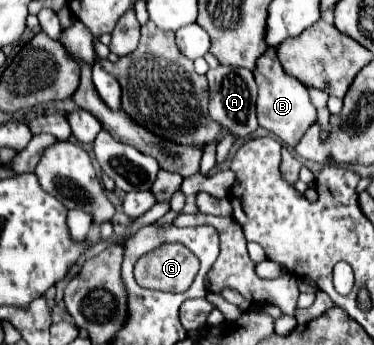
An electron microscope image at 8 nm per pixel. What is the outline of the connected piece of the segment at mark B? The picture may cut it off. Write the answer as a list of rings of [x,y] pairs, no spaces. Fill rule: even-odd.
[[[269,48],[255,66],[255,80],[259,86],[259,98],[257,98],[257,118],[259,126],[279,136],[285,144],[297,146],[297,142],[303,138],[305,130],[309,130],[317,122],[317,112],[309,100],[309,90],[297,80],[291,78],[279,64],[275,48]]]

